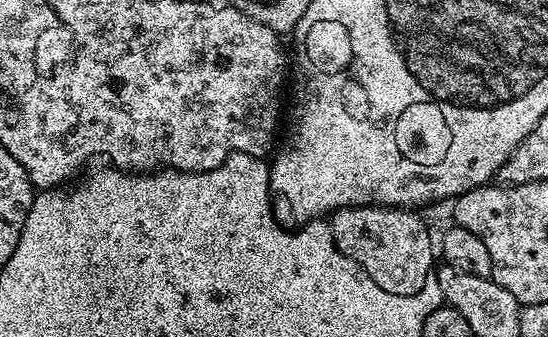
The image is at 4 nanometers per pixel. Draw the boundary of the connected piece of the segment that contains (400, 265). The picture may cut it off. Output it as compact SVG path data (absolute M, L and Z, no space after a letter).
M351 205L338 209L331 214L332 233L330 239L342 255L354 259L366 271L368 280L378 283L382 291L390 291L390 295L414 295L422 291L428 277L433 276L432 249L434 253L434 237L428 234L428 225L419 217L419 212L408 207L389 207L386 205Z

